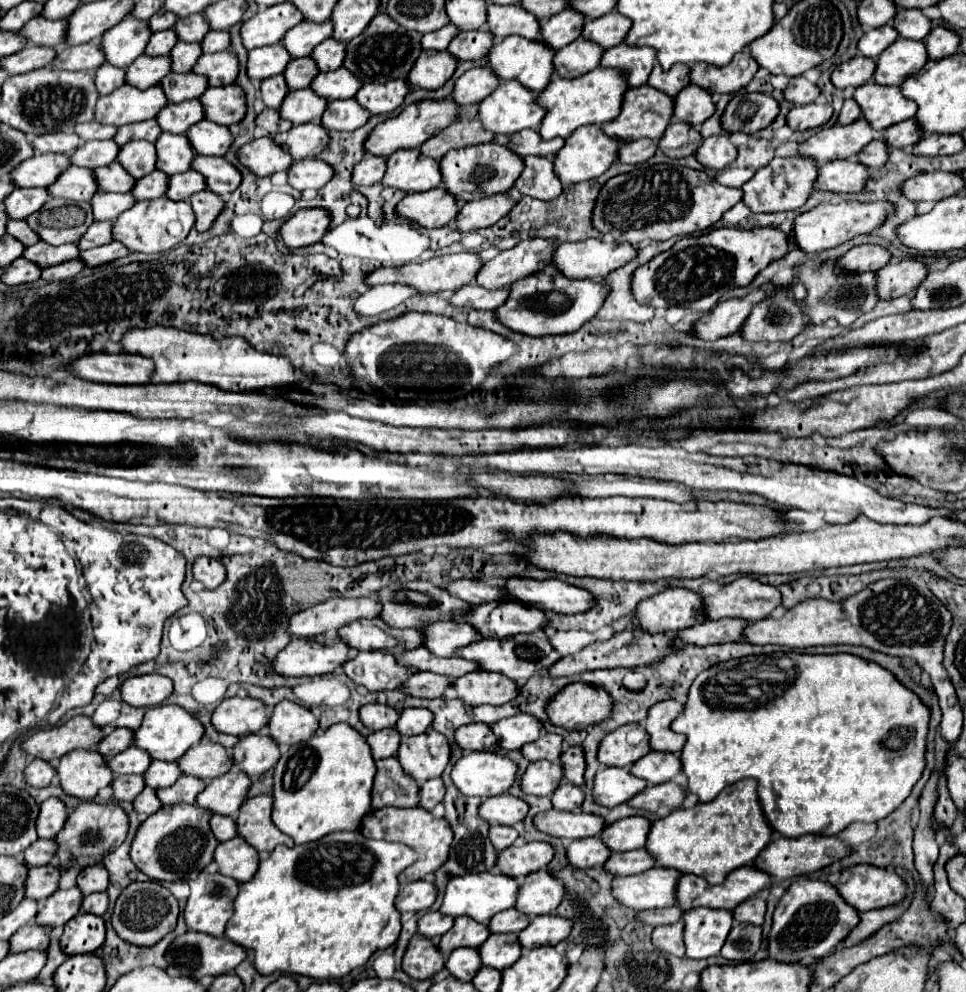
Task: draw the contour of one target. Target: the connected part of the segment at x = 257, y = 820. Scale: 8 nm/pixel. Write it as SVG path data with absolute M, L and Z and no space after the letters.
M254 796L242 804L236 820L238 834L258 852L272 852L280 844L294 846L292 840L288 840L288 836L284 836L276 824L272 824L270 812L272 796Z

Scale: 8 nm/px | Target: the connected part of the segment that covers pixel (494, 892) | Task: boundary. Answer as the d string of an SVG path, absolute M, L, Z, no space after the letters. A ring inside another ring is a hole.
M496 870L456 876L456 880L448 882L440 912L446 914L446 916L452 916L452 918L470 916L480 924L488 924L488 920L494 914L516 906L516 892L518 890L520 890L520 884L512 876L504 876L502 872L496 872Z

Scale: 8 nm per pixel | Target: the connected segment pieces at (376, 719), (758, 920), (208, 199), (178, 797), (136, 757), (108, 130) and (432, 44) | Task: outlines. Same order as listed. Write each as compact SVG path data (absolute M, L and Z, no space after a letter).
M366 704L360 708L360 720L370 730L392 728L398 718L400 718L400 714L394 708L384 706L384 704Z
M754 896L754 898L750 898L744 904L734 908L734 920L736 922L748 922L748 924L762 926L764 914L766 914L766 902L758 896Z
M208 190L194 194L190 198L190 202L192 202L192 208L196 212L196 230L198 232L210 230L214 220L222 214L222 210L226 206L226 202L220 196L216 196L214 192L208 192Z
M180 776L172 786L158 790L158 798L162 800L164 806L170 804L178 804L178 802L186 802L186 804L194 804L196 796L206 788L206 782L196 780L196 776Z
M130 746L124 752L116 754L112 760L108 760L108 766L116 776L122 776L122 774L142 774L148 770L150 762L152 756L148 756L148 752L140 752L140 748Z
M96 120L92 122L86 122L86 124L78 124L74 128L74 132L84 140L108 140L108 138L114 138L118 128L112 128L110 124L96 124Z
M446 24L444 28L436 30L436 32L428 32L422 36L422 48L426 50L446 50L448 44L452 42L454 36L458 36L460 32L456 32L456 28L452 28L452 24Z

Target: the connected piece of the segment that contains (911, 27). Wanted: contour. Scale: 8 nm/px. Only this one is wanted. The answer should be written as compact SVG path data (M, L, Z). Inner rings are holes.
M900 8L892 20L892 26L898 30L902 38L910 40L924 40L932 30L932 20L922 14L922 10L914 8Z

